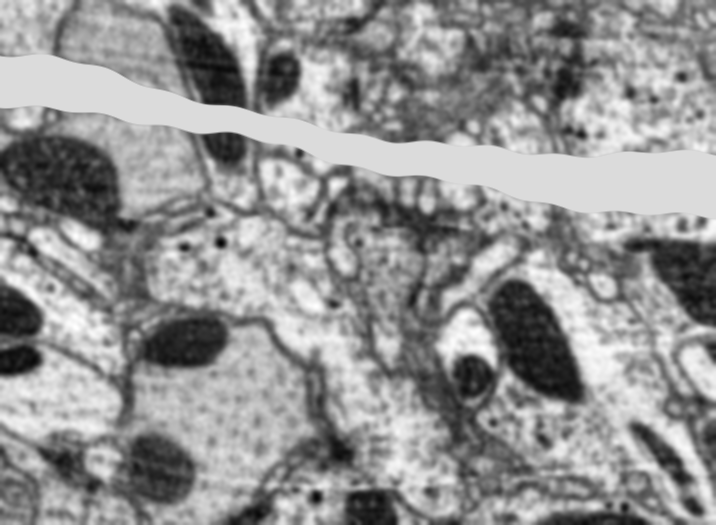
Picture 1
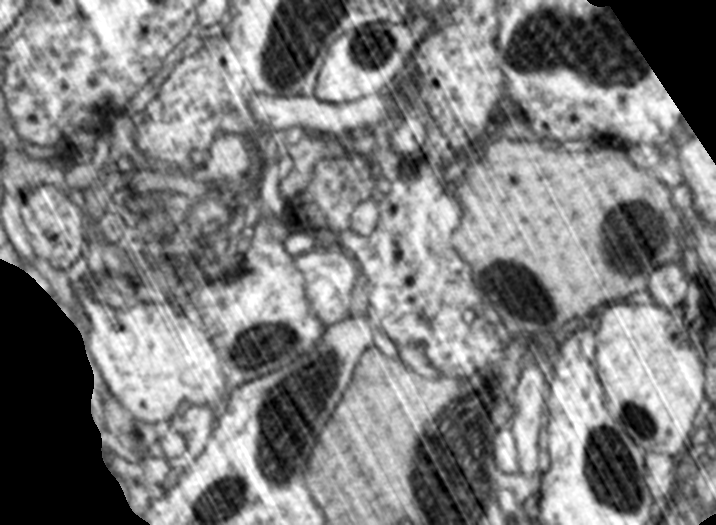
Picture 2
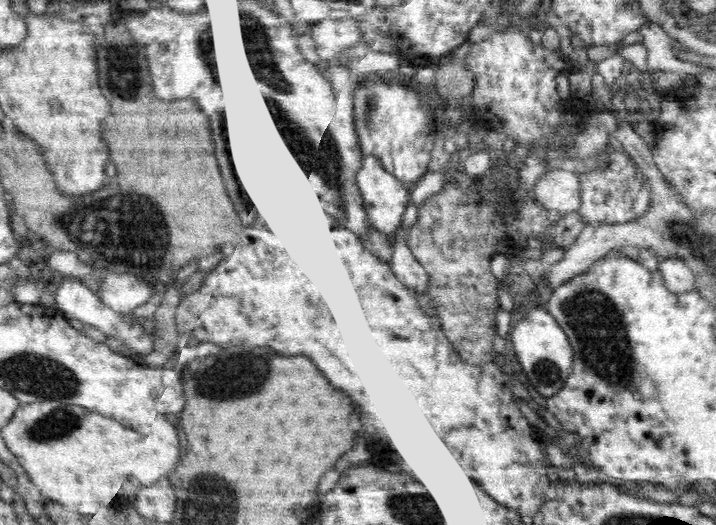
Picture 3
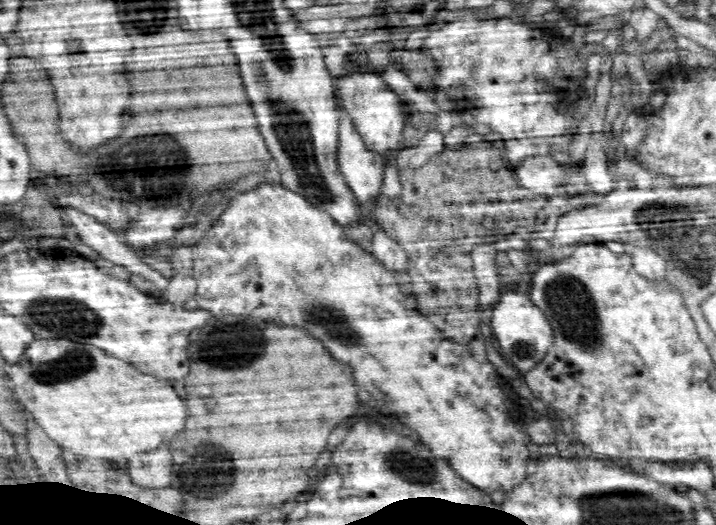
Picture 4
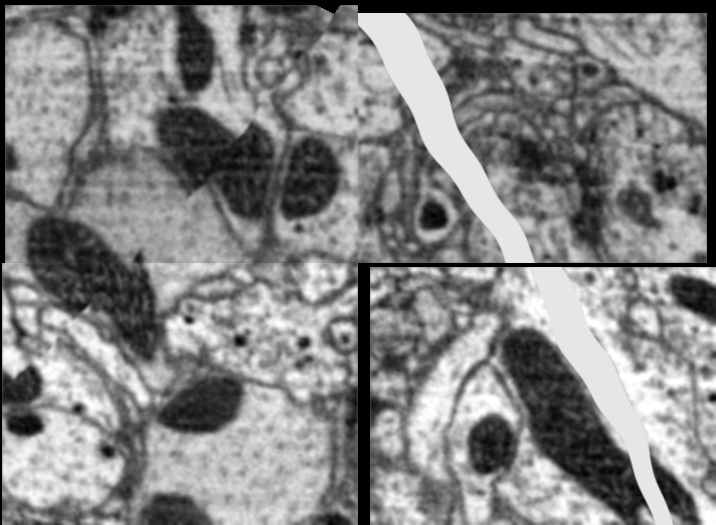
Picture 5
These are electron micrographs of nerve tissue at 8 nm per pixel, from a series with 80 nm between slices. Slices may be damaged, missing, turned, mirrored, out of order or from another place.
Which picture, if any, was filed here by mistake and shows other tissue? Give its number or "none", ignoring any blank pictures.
none

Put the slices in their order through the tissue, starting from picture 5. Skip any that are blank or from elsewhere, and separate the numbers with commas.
5, 2, 1, 3, 4

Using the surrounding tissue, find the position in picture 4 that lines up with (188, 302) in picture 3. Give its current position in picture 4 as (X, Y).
(204, 245)

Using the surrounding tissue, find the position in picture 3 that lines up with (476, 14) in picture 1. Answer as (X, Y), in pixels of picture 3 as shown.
(555, 61)

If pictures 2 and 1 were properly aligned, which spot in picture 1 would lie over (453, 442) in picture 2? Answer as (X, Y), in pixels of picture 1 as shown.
(84, 201)

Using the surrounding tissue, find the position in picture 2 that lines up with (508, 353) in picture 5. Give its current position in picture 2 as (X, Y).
(291, 87)

